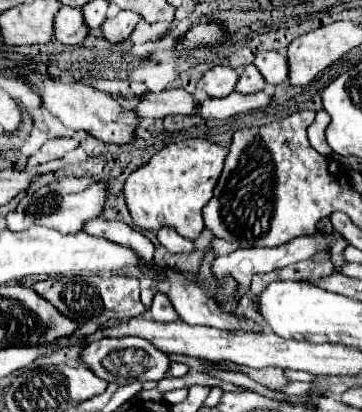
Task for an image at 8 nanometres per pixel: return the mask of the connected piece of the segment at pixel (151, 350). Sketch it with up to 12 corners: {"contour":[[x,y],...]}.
{"contour":[[138,336],[102,338],[80,362],[106,382],[160,380],[168,356]]}

